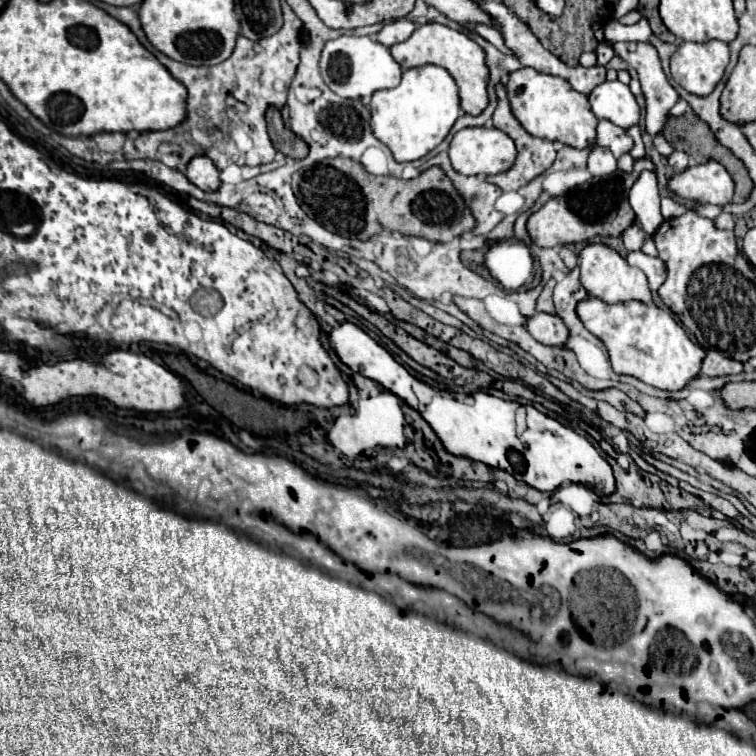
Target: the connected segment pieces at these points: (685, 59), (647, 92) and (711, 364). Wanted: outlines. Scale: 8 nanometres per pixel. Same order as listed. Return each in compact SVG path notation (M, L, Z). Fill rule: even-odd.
M724 41L682 43L670 59L672 79L694 95L710 95L728 65L728 45Z
M616 43L614 45L614 51L630 67L634 67L638 71L638 79L640 79L642 93L644 93L645 99L645 131L648 131L648 135L652 135L652 137L656 133L662 133L662 127L666 125L666 119L668 119L668 109L674 107L674 103L678 101L678 93L668 83L668 79L666 79L666 75L662 71L662 65L660 65L660 59L658 59L656 49L650 43Z
M706 351L706 357L702 361L702 369L704 375L708 377L718 377L718 375L732 375L732 373L740 373L742 371L742 363L724 357L718 351Z

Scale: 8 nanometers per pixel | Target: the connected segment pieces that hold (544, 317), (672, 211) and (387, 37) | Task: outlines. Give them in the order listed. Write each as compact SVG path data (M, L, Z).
M534 313L526 319L528 333L542 345L558 345L562 347L568 339L568 329L564 321L556 315L548 313Z
M670 197L663 198L661 200L661 213L664 220L671 219L673 217L678 217L684 214L687 211L687 208L683 208L681 204L676 202Z
M396 19L396 21L390 21L386 23L378 33L376 33L376 41L382 43L384 47L390 47L394 43L400 43L400 41L406 41L412 31L416 29L416 25L408 19Z

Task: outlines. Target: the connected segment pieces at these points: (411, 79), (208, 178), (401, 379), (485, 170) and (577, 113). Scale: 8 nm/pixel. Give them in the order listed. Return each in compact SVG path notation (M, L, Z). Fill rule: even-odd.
M424 65L406 69L398 87L376 91L372 95L370 113L372 135L392 151L394 159L398 163L416 161L440 145L452 129L454 121L460 117L462 109L458 99L458 85L442 67Z
M206 155L194 157L186 167L186 177L202 191L216 191L220 187L220 171Z
M340 323L338 327L334 327L330 331L330 343L332 343L336 355L342 359L342 363L346 363L352 371L356 371L356 373L380 383L384 389L388 389L390 393L400 397L408 407L420 411L420 401L418 401L418 397L412 391L414 377L400 363L396 363L392 359L392 355L384 347L380 347L374 339L370 339L362 329L358 329L352 323Z
M466 127L452 137L448 155L454 171L462 175L496 175L510 169L510 163L514 163L516 147L514 141L496 127Z
M524 67L508 75L506 97L510 103L512 115L532 137L560 141L576 149L594 145L594 127L598 125L598 119L590 111L588 97L574 91L566 79Z

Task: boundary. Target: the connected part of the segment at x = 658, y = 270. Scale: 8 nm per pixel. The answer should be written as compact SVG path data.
M632 251L626 255L626 261L646 273L648 287L652 289L652 293L666 281L666 263L662 259L644 255L642 251Z

